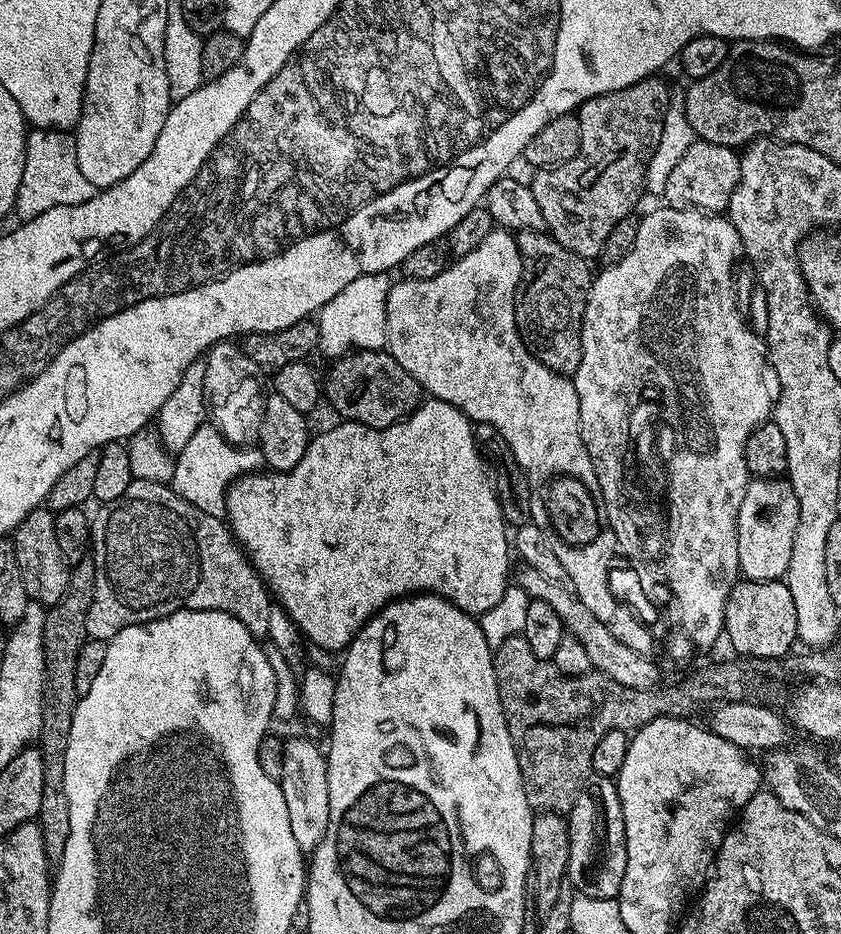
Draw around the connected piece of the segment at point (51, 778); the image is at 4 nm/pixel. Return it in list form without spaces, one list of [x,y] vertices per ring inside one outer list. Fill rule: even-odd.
[[[91,558],[75,561],[70,568],[70,582],[66,594],[56,604],[51,605],[44,614],[44,697],[42,698],[42,730],[38,741],[44,753],[44,773],[46,782],[42,790],[42,806],[38,823],[44,835],[44,845],[49,861],[59,861],[64,842],[68,837],[68,803],[64,793],[64,747],[70,738],[70,722],[76,709],[78,693],[76,690],[76,663],[78,650],[89,639],[84,623],[94,598],[94,578],[96,567]]]

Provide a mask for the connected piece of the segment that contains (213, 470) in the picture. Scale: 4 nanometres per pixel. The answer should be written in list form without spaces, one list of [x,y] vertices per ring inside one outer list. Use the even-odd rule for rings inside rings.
[[[205,422],[175,455],[170,487],[196,509],[212,517],[222,518],[225,515],[225,498],[229,485],[240,476],[259,471],[263,464],[263,456],[257,447],[233,446],[224,439],[215,425]]]

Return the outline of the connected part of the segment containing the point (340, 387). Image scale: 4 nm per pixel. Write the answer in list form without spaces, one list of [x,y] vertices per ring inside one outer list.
[[[387,350],[381,351],[353,351],[352,364],[341,364],[335,368],[336,376],[332,376],[332,398],[328,401],[330,405],[334,400],[340,404],[340,409],[335,412],[337,417],[344,420],[352,420],[355,424],[370,426],[371,428],[385,428],[391,424],[399,424],[422,402],[422,389],[418,381],[410,378],[402,366],[392,357]]]

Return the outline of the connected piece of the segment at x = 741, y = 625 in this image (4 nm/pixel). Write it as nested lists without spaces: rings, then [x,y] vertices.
[[[737,579],[730,590],[724,615],[724,636],[732,648],[752,660],[779,661],[798,644],[798,614],[784,580]]]

